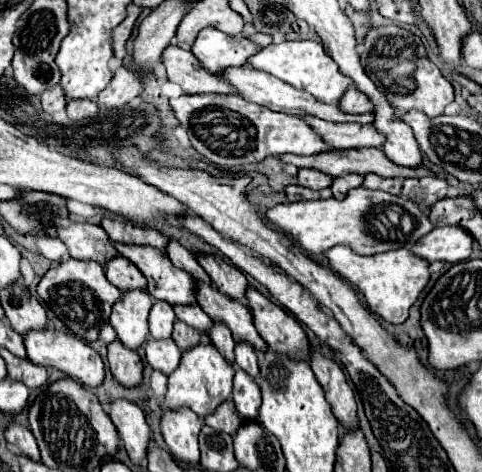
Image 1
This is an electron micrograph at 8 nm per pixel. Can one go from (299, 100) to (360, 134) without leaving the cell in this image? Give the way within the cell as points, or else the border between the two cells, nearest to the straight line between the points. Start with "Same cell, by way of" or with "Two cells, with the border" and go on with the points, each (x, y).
Two cells, with the border (304, 118), (306, 116), (313, 116), (330, 122), (360, 123), (361, 125), (373, 124)

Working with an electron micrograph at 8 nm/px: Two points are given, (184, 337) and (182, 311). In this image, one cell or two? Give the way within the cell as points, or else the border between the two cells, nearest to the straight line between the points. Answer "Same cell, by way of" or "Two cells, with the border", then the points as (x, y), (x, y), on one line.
Two cells, with the border (176, 320), (184, 321), (184, 324), (190, 325), (192, 328), (195, 328), (198, 332), (202, 333), (202, 336), (204, 338)

